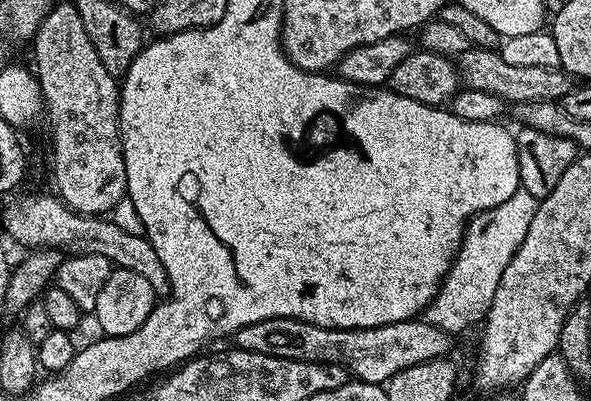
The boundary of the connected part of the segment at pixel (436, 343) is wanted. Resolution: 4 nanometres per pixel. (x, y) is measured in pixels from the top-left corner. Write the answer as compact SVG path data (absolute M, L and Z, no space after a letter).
M274 317L266 321L258 321L238 329L234 333L235 346L250 353L266 353L266 357L282 357L290 361L310 361L311 363L329 363L346 369L353 380L362 383L387 384L402 369L410 369L410 365L422 365L422 361L443 359L449 354L453 340L445 331L419 318L406 321L394 321L390 325L377 327L323 327L307 323L294 317Z

